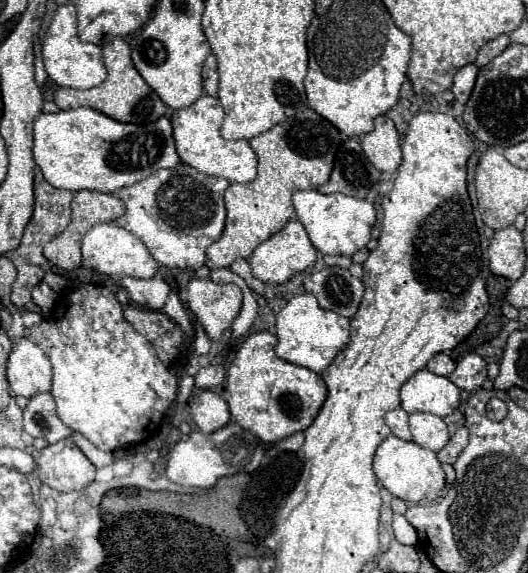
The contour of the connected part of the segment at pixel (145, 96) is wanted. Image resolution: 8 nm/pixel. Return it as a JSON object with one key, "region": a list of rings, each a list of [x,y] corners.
{"region":[[[115,37],[113,41],[109,41],[103,47],[103,65],[107,69],[107,79],[91,89],[65,89],[59,87],[55,91],[55,105],[59,109],[71,109],[71,107],[79,107],[79,105],[87,105],[103,115],[109,115],[115,121],[121,123],[135,123],[135,125],[145,125],[145,123],[153,123],[159,117],[167,115],[167,105],[159,99],[157,93],[151,91],[151,87],[143,81],[143,77],[135,71],[133,63],[131,63],[131,53],[127,53],[129,45]]]}

